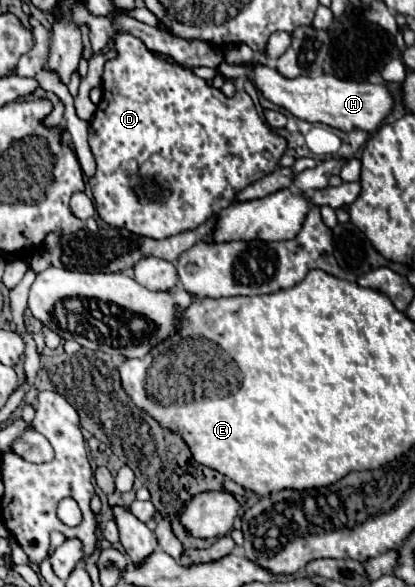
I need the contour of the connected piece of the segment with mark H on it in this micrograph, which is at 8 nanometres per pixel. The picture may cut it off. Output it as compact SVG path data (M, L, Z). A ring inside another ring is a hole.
M257 66L255 68L255 86L263 92L267 100L271 100L277 106L283 106L293 116L307 120L307 122L319 122L327 124L331 128L339 128L343 132L351 132L353 128L375 132L381 122L393 112L395 98L391 90L385 84L357 84L349 80L339 80L335 76L299 76L299 78L283 78L277 70L269 66Z

